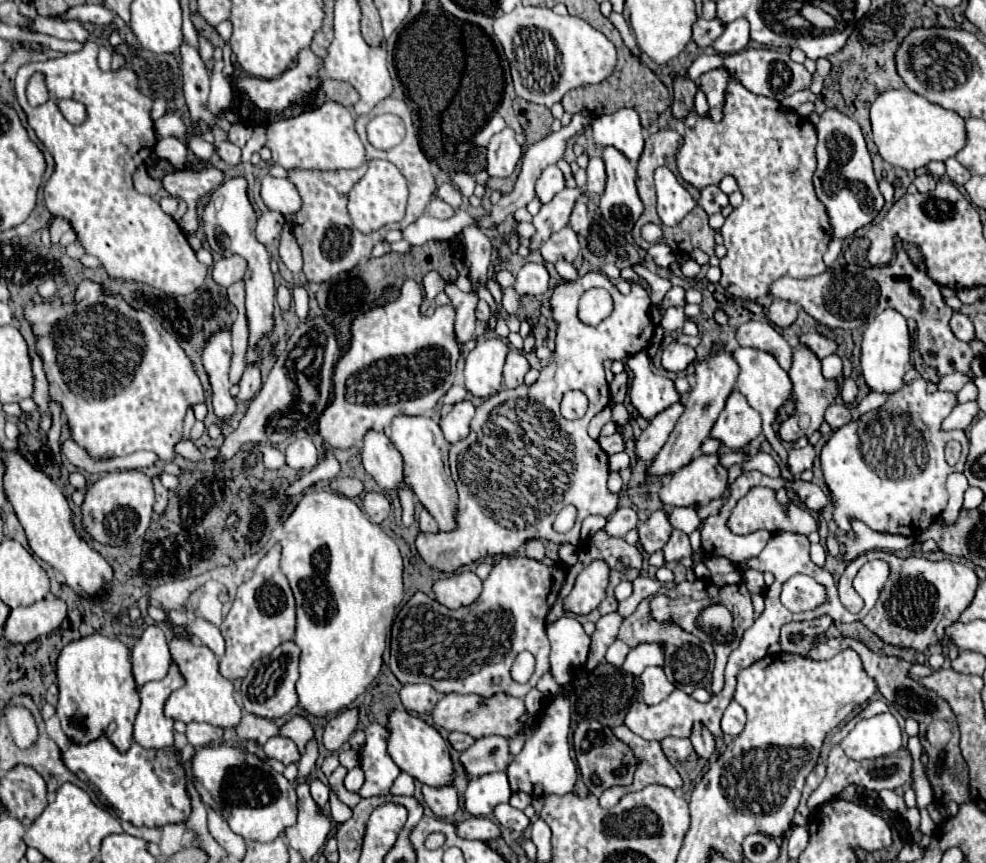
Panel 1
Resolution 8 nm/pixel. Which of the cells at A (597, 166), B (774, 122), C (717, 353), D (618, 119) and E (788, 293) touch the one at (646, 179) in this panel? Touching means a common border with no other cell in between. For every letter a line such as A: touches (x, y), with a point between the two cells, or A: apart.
A: apart
B: touches (678, 152)
C: apart
D: touches (642, 149)
E: apart

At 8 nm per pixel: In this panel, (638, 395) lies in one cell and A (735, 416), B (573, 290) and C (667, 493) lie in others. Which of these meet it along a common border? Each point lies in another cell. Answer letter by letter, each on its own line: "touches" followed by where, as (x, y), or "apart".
A: apart
B: touches (634, 354)
C: apart

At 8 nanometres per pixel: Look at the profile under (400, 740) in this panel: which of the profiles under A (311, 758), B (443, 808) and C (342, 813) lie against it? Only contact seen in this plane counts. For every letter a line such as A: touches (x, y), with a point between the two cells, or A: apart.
A: apart
B: touches (438, 788)
C: apart

